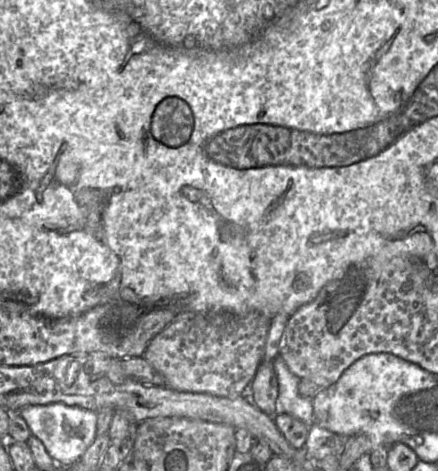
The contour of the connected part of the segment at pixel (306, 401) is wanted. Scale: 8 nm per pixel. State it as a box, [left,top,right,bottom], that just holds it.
[271,355,313,428]

